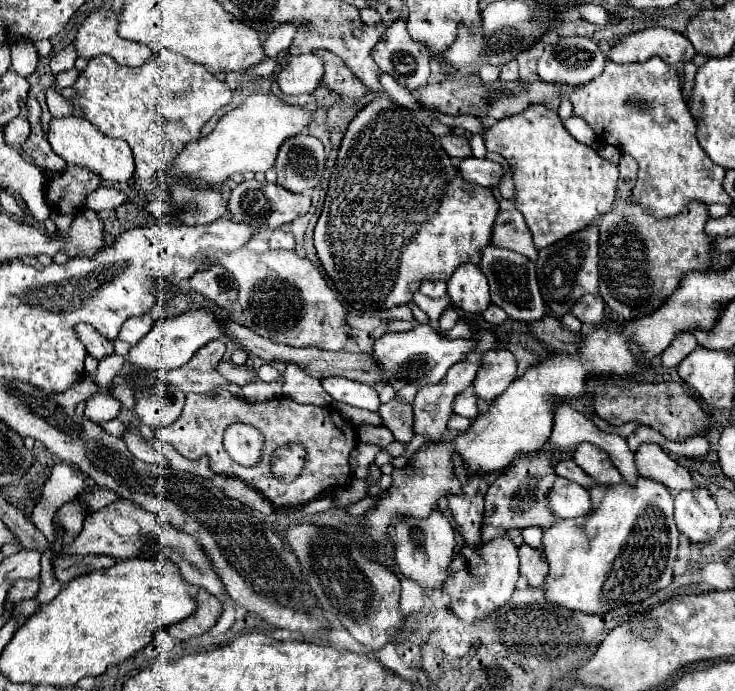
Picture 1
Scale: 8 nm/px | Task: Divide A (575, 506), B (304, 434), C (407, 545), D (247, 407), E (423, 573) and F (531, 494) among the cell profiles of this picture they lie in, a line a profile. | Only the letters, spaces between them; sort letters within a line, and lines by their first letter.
A
B D
C E
F

